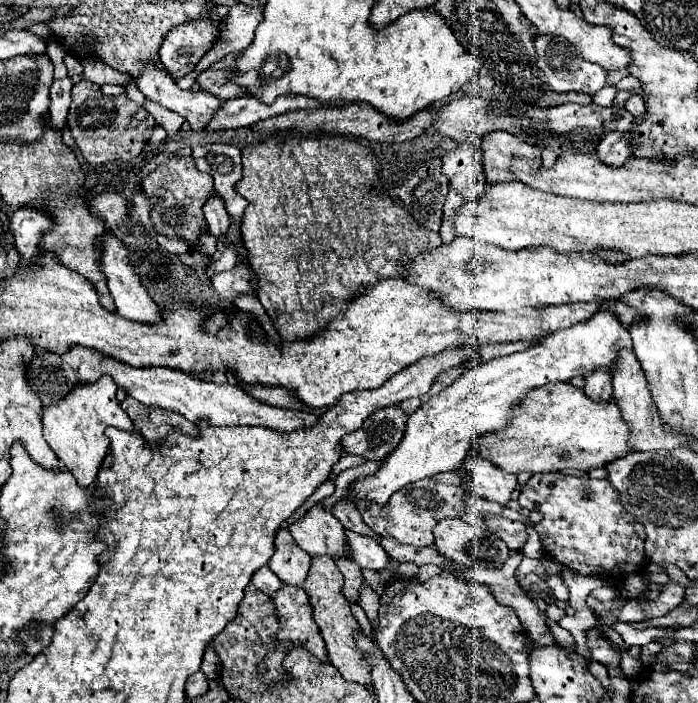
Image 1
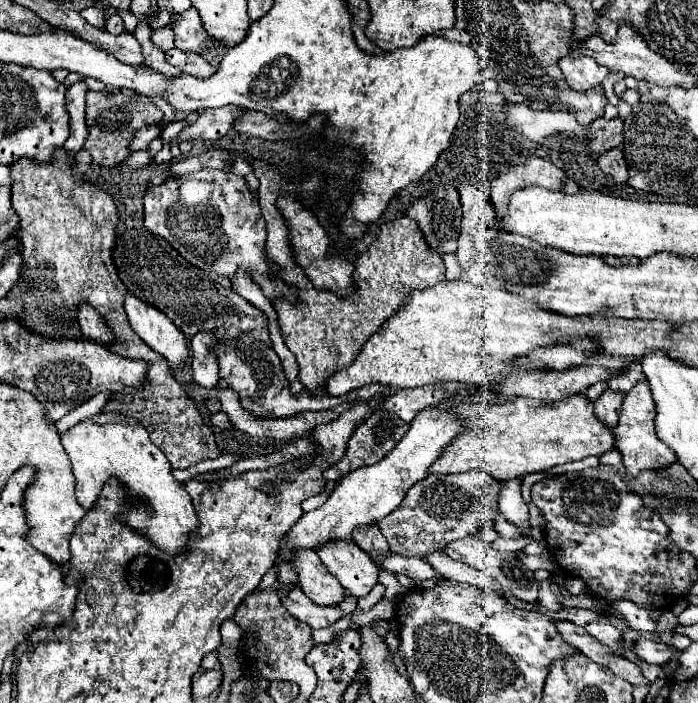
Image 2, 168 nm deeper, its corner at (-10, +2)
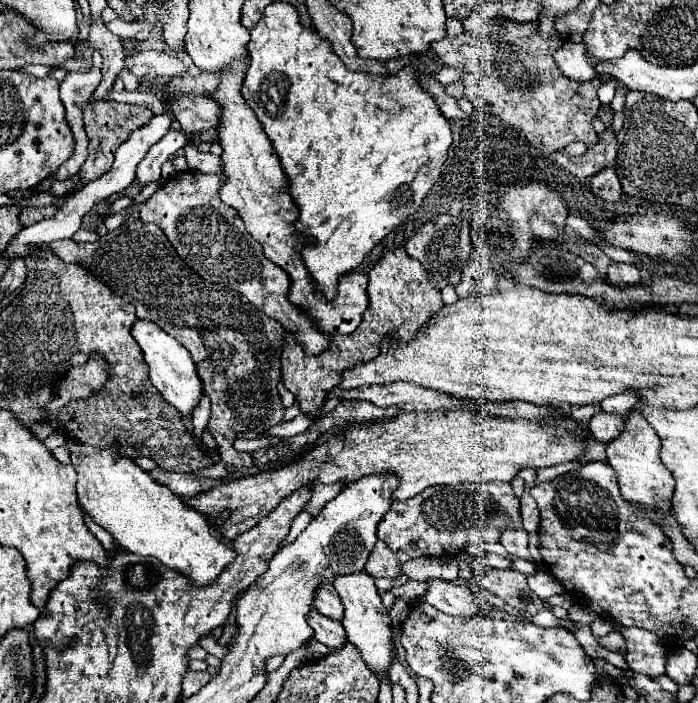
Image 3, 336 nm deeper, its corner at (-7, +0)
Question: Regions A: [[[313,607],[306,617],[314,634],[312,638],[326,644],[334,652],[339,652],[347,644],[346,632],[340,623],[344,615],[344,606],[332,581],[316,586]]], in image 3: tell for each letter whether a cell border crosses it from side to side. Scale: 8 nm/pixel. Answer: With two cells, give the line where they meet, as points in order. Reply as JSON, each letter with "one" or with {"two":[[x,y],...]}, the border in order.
{"A":{"two":[[313,609],[326,616],[339,621]]}}

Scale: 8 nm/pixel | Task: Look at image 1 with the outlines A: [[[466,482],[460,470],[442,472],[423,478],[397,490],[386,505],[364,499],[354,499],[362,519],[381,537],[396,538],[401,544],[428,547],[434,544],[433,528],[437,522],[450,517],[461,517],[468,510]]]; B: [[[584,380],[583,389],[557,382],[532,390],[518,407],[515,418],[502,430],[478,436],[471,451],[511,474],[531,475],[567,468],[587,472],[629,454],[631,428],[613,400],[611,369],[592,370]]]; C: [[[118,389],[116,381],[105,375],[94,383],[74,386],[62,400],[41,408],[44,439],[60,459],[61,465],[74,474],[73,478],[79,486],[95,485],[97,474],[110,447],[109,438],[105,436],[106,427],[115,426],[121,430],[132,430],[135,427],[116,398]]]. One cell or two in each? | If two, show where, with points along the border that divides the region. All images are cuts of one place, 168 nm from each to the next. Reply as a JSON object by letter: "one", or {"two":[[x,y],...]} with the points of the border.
{"A":"one","B":{"two":[[583,388],[583,391],[595,400],[608,401],[612,399]]},"C":"one"}

